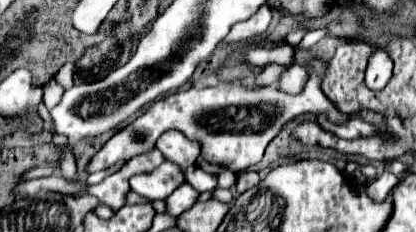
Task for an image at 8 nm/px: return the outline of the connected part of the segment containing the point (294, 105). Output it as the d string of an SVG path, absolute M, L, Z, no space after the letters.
M311 58L309 62L309 72L307 72L307 82L303 86L303 90L299 94L287 94L283 90L279 90L277 86L261 86L261 88L249 88L247 84L239 82L239 80L233 80L233 82L219 82L217 86L209 86L209 88L189 88L189 90L183 90L183 92L175 92L171 96L165 96L161 100L157 100L143 116L139 116L135 122L131 122L127 128L123 128L121 132L117 132L89 162L87 170L89 172L97 172L97 170L103 170L119 160L129 160L141 152L149 152L153 146L155 146L155 140L167 130L167 128L175 128L175 130L181 130L185 132L189 138L195 138L201 142L201 158L205 162L211 162L211 164L221 164L221 166L227 166L231 168L233 172L243 172L243 170L249 170L253 168L255 164L261 162L263 158L263 152L267 148L267 144L281 132L281 128L289 122L289 120L295 120L297 116L301 114L325 114L329 118L329 122L333 124L345 124L353 118L361 118L365 122L373 122L377 126L383 126L383 116L379 116L377 112L371 112L371 110L363 110L363 112L355 112L351 116L339 112L335 108L335 104L331 104L327 100L327 96L323 96L323 90L321 90L321 82L323 82L323 76L327 74L327 62L325 60L319 60L319 58Z

